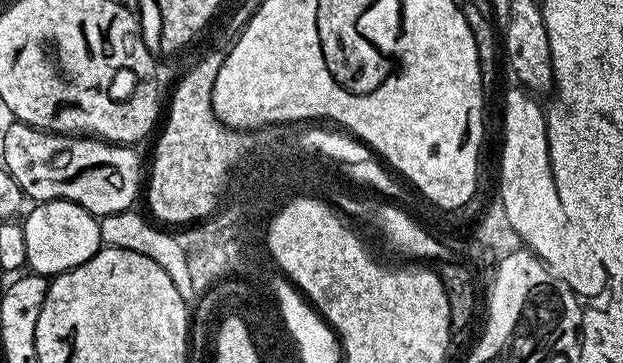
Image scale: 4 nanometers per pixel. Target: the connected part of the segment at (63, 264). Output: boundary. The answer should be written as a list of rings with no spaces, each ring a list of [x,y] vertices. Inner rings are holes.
[[[47,200],[33,205],[22,224],[24,242],[28,242],[26,262],[31,273],[53,278],[60,272],[88,262],[103,247],[98,220],[71,200]]]

